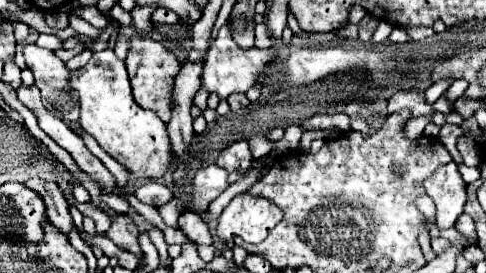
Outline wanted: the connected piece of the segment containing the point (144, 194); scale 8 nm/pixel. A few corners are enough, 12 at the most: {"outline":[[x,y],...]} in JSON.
{"outline":[[149,181],[135,191],[147,205],[161,207],[173,199],[169,187]]}

